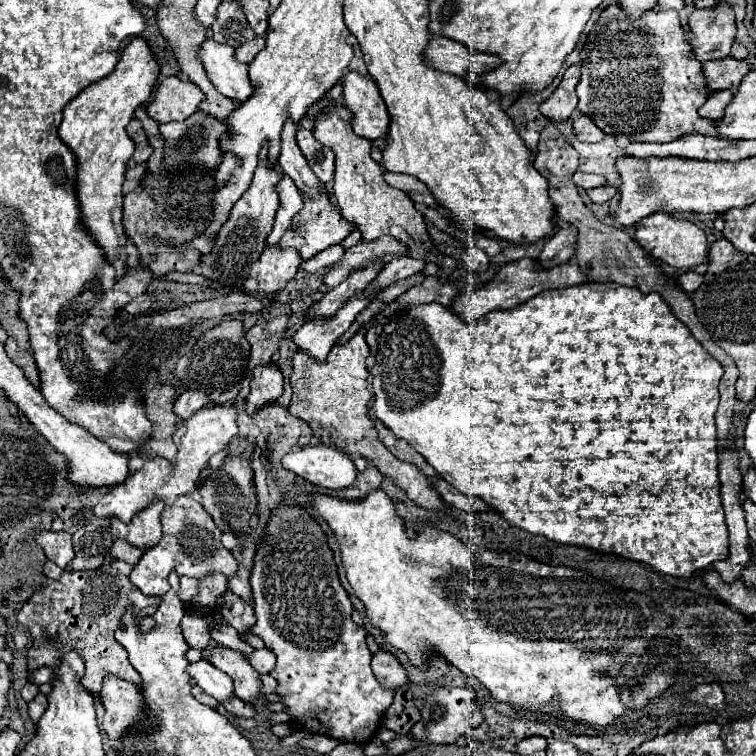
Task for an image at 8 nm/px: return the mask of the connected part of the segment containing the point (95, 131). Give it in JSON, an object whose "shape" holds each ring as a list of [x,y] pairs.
{"shape":[[[133,39],[113,73],[99,83],[83,89],[73,101],[65,105],[63,121],[59,125],[59,137],[75,153],[77,159],[77,197],[81,207],[81,223],[89,235],[101,245],[107,261],[115,267],[117,277],[125,275],[127,263],[127,239],[123,231],[123,173],[125,165],[135,151],[135,143],[127,135],[125,127],[133,119],[133,111],[151,99],[153,83],[157,81],[159,65],[145,43],[145,39]]]}

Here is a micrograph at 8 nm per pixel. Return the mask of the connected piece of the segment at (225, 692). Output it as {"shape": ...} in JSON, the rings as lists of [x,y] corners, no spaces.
{"shape":[[[203,659],[197,663],[189,663],[187,673],[205,693],[213,695],[217,701],[225,701],[225,699],[233,697],[231,677],[225,675],[223,671],[215,669],[211,663],[207,663]]]}

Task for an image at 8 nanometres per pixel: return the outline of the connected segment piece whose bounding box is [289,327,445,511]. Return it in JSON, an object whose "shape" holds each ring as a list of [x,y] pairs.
{"shape":[[[363,327],[349,339],[349,343],[335,345],[325,361],[315,361],[313,357],[297,351],[293,357],[293,373],[289,379],[293,387],[289,413],[305,421],[313,431],[317,431],[323,443],[331,443],[351,457],[369,459],[385,477],[399,485],[415,505],[431,511],[445,511],[445,503],[441,495],[433,489],[431,481],[415,465],[399,461],[379,441],[373,419],[369,417],[369,401],[373,399],[373,389],[365,363],[367,355],[369,347],[365,343]]]}

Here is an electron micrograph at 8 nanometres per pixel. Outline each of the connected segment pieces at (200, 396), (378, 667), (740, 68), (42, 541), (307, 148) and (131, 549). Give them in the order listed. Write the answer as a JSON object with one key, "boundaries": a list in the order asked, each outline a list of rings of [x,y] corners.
{"boundaries":[[[[187,391],[175,401],[173,409],[175,409],[179,419],[187,419],[187,417],[191,417],[191,413],[197,413],[207,403],[209,403],[209,395],[207,393],[203,393],[203,391]]],[[[379,649],[379,651],[373,655],[371,667],[373,667],[375,677],[377,677],[387,689],[397,689],[397,687],[401,687],[401,685],[407,683],[405,667],[397,661],[395,655],[391,655],[391,653],[385,651],[385,649]]],[[[725,57],[721,61],[705,61],[701,65],[707,93],[723,91],[723,89],[737,89],[743,75],[751,71],[747,61],[735,61],[731,57]]],[[[39,531],[35,535],[37,543],[43,547],[45,555],[49,561],[57,563],[61,569],[65,569],[69,565],[69,561],[75,557],[73,547],[71,547],[71,535],[67,531]]],[[[299,129],[295,137],[297,137],[297,145],[299,145],[301,153],[305,155],[309,167],[319,177],[319,181],[323,185],[327,185],[333,179],[333,173],[335,173],[335,157],[333,157],[333,151],[329,151],[327,147],[323,147],[313,137],[313,133],[307,131],[307,129]]],[[[117,539],[111,547],[111,557],[113,559],[123,559],[129,565],[135,565],[141,555],[143,555],[143,549],[135,547],[135,545],[131,545],[129,541],[123,541],[123,539]]]]}

